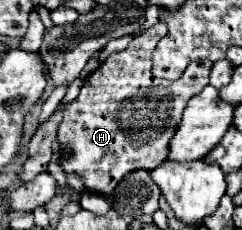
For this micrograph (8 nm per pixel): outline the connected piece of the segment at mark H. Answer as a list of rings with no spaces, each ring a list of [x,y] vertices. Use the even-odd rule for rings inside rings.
[[[156,23],[152,29],[136,37],[124,51],[110,55],[90,77],[86,77],[80,95],[72,101],[64,113],[58,127],[58,141],[68,143],[74,149],[72,157],[60,157],[66,175],[80,175],[86,189],[100,195],[110,195],[124,175],[144,169],[152,171],[168,155],[168,143],[178,127],[182,111],[190,99],[206,83],[210,73],[210,61],[194,61],[178,79],[178,89],[174,81],[154,79],[150,75],[152,51],[166,35],[166,25]],[[174,91],[186,97],[174,97]]]

